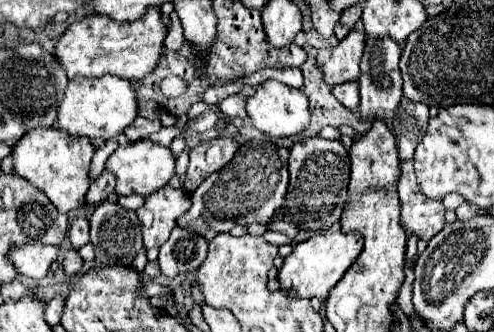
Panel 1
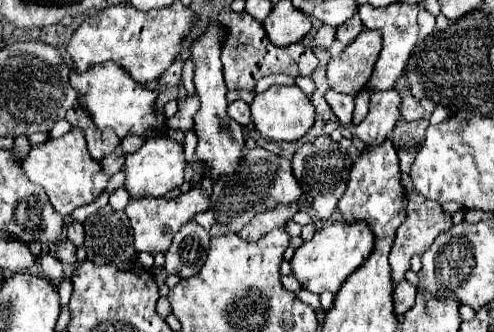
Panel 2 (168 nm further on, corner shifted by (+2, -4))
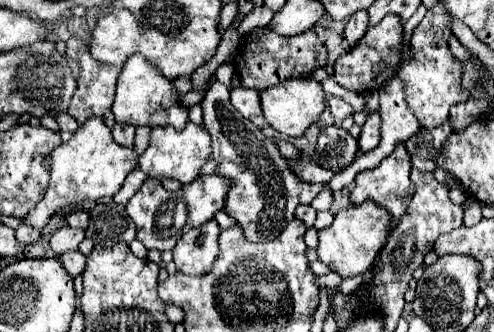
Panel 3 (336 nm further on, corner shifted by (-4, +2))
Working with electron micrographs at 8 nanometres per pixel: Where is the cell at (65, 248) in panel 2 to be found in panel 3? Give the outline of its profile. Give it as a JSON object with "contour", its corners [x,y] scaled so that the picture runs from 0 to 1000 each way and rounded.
{"contour":[[[128,681],[115,699],[107,699],[107,711],[103,711],[103,747],[107,747],[111,765],[132,765],[140,753],[156,753],[156,741],[164,735],[168,717],[172,717],[172,699],[164,687]]]}

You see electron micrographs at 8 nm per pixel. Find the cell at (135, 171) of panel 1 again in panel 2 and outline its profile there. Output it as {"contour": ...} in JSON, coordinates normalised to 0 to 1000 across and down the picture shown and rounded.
{"contour":[[[338,410],[298,416],[277,458],[257,464],[257,476],[253,476],[253,500],[249,500],[249,512],[257,524],[253,566],[257,566],[261,590],[269,590],[269,596],[330,590],[334,578],[342,578],[350,566],[362,566],[374,548],[374,494],[379,488],[374,488],[366,428],[354,428]]]}

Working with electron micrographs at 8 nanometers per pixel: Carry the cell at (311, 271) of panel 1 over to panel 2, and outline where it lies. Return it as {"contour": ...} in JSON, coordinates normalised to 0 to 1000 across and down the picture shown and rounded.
{"contour":[[[658,669],[650,693],[638,699],[638,711],[605,741],[597,753],[597,771],[589,783],[593,831],[613,855],[617,873],[630,873],[638,886],[650,886],[658,873],[682,880],[690,855],[751,771],[759,711],[739,669]]]}

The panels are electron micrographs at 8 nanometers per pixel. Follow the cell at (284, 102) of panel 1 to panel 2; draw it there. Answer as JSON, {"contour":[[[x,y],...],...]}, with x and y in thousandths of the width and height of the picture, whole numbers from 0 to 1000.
{"contour":[[[549,259],[532,283],[520,283],[508,307],[508,349],[520,398],[532,416],[549,422],[573,422],[573,428],[593,428],[617,410],[617,398],[634,380],[638,367],[638,325],[630,301],[613,283],[609,265],[601,259]]]}

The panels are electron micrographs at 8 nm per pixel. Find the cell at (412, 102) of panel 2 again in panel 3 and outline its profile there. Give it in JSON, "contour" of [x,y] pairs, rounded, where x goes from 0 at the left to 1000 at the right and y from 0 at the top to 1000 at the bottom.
{"contour":[[[893,12],[864,30],[852,72],[836,90],[832,145],[836,181],[808,211],[808,235],[820,247],[824,313],[836,331],[840,355],[860,386],[889,380],[905,349],[909,325],[925,307],[949,301],[949,283],[933,271],[933,205],[929,181],[909,157],[905,120],[913,108],[913,54]]]}

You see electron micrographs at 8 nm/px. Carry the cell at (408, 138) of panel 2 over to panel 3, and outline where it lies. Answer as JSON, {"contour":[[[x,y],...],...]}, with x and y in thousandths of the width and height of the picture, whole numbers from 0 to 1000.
{"contour":[[[893,380],[852,386],[840,410],[832,410],[832,422],[824,422],[820,446],[832,470],[836,512],[877,518],[881,512],[881,476],[885,476],[889,446],[901,422],[905,422],[905,404],[897,398]]]}

